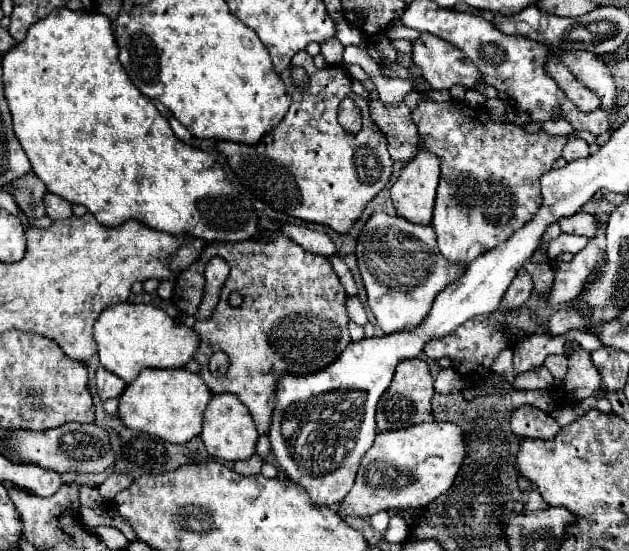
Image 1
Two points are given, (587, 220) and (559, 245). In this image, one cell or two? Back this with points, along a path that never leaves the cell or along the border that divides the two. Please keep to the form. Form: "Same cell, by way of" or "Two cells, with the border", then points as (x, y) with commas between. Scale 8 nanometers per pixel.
Two cells, with the border (561, 232), (584, 236), (587, 237), (587, 240)

